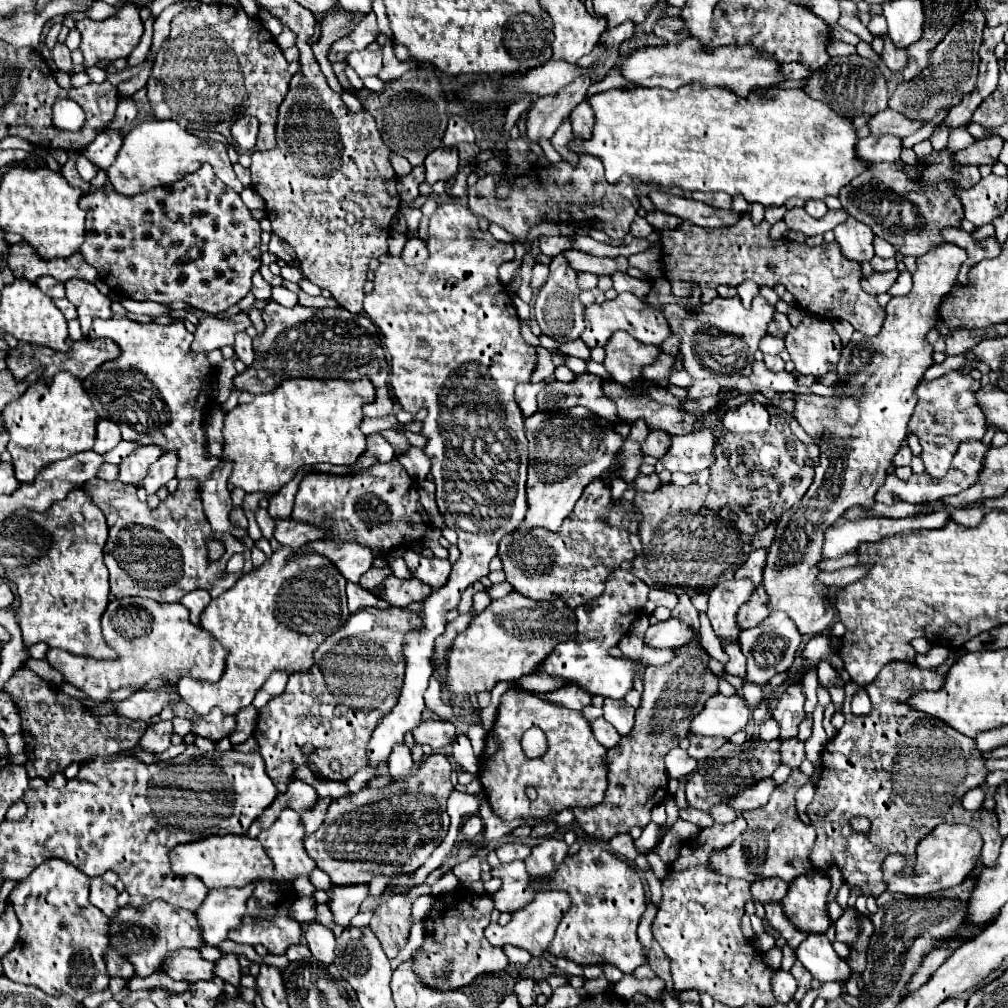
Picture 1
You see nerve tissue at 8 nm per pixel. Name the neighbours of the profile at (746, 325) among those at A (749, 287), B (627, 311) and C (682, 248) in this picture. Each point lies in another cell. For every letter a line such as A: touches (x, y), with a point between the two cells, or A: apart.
A: touches (743, 305)
B: touches (667, 320)
C: touches (711, 301)

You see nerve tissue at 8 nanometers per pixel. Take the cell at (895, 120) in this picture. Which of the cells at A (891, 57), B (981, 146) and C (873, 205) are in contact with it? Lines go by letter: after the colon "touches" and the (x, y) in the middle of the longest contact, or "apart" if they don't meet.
A: apart
B: apart
C: apart

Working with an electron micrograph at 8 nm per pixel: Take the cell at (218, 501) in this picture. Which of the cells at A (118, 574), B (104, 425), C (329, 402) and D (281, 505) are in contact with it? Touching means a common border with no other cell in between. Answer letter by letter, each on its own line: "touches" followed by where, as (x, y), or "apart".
A: touches (204, 513)
B: apart
C: touches (231, 468)
D: apart

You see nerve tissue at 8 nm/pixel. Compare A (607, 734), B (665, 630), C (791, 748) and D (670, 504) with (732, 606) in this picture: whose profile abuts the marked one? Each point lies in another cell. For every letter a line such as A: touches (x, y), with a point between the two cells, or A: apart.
A: apart
B: apart
C: apart
D: touches (721, 581)

